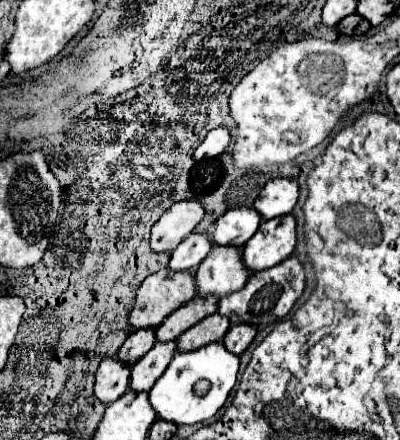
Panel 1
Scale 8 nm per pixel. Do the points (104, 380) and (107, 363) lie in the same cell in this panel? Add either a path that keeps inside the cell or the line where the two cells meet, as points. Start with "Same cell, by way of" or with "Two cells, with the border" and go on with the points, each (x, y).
Same cell, by way of (107, 373)

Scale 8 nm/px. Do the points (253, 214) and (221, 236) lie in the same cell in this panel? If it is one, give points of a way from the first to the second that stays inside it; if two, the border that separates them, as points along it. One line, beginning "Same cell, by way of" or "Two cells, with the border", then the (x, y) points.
Same cell, by way of (233, 220)

